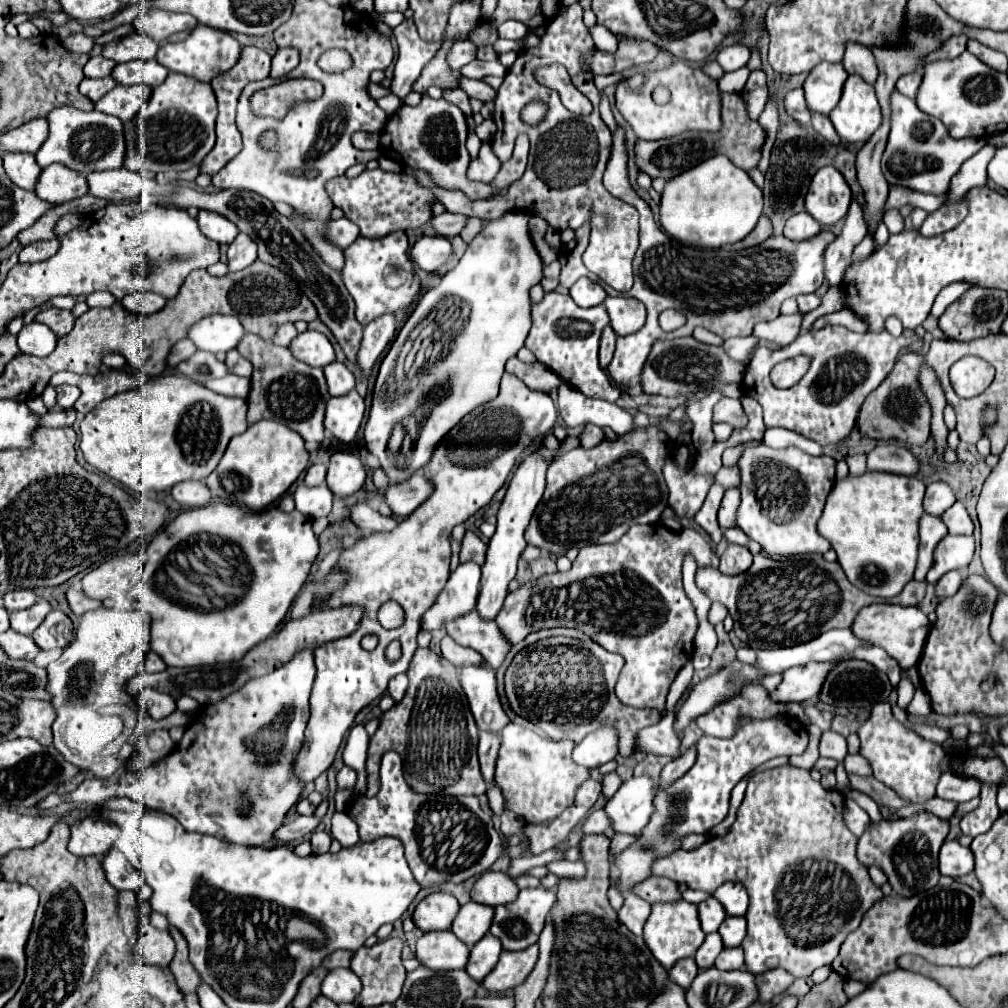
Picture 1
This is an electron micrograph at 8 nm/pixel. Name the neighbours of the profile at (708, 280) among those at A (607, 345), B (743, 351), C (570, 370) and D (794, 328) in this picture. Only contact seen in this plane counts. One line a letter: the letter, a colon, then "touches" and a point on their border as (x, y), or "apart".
A: touches (613, 353)
B: touches (737, 336)
C: touches (613, 381)
D: touches (764, 321)

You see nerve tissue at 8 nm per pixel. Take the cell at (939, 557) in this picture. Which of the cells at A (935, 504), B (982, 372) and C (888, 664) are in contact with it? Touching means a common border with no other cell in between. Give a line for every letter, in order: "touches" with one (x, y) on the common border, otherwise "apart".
A: apart
B: apart
C: apart

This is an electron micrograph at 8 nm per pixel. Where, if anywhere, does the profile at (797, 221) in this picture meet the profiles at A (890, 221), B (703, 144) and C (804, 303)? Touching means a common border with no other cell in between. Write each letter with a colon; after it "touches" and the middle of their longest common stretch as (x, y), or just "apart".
A: apart
B: apart
C: apart

